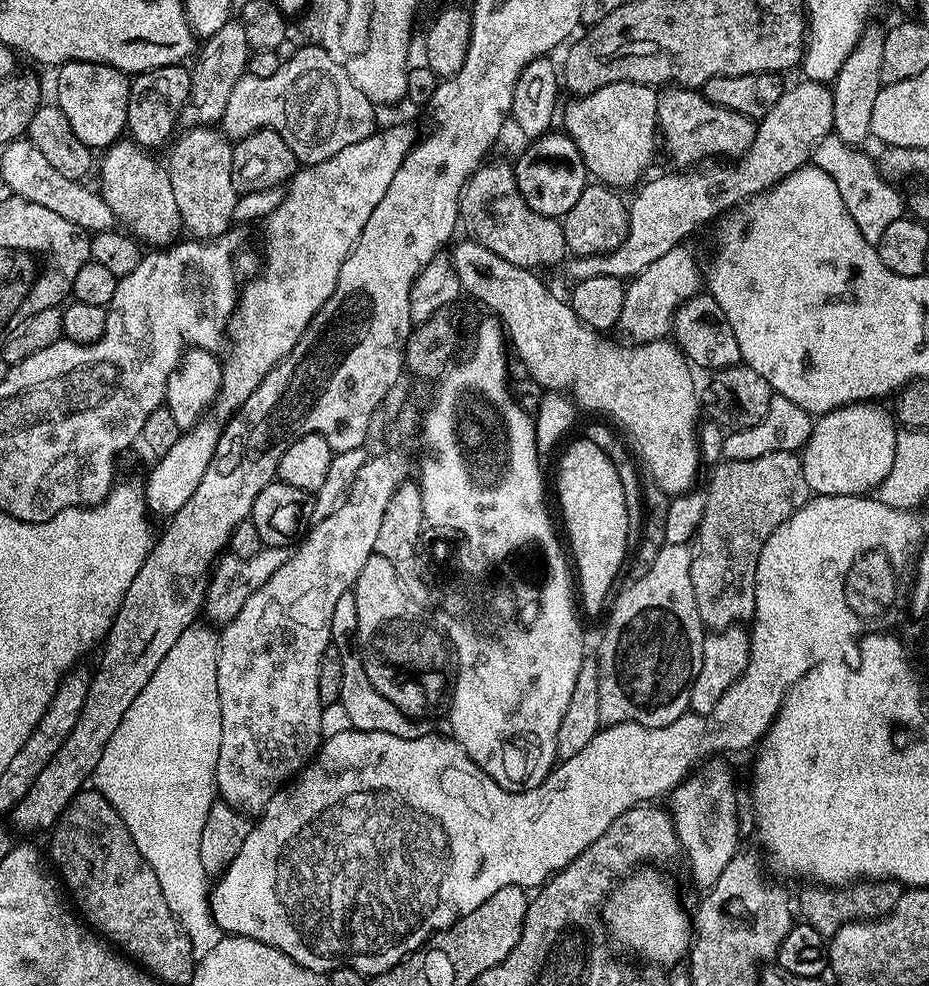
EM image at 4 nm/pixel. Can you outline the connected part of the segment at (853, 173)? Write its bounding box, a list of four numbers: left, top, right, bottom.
[812,133,906,244]

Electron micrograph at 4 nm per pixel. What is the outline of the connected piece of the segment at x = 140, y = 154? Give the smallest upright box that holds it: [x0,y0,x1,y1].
[98,138,182,250]

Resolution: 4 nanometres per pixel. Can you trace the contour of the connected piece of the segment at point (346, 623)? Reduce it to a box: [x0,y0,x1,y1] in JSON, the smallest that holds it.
[330,592,426,738]

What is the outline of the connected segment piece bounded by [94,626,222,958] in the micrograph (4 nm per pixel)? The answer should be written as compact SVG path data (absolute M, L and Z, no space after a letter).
M193 626L188 628L182 634L182 638L178 638L178 642L174 642L174 646L170 646L170 650L166 650L166 658L162 658L162 662L158 662L158 670L154 670L150 682L146 682L142 694L138 694L138 698L134 698L130 710L126 710L126 718L118 726L118 730L114 730L112 743L104 752L103 770L97 771L94 776L95 791L101 792L106 798L106 802L110 802L110 806L114 806L114 810L118 810L118 818L122 818L122 822L126 822L130 834L136 839L136 845L144 853L146 862L150 862L150 870L154 870L154 874L158 874L158 882L162 886L162 898L166 898L166 906L170 906L174 918L190 938L192 955L197 958L210 954L210 950L214 950L214 946L218 946L218 942L222 939L220 927L217 926L212 917L210 877L205 872L202 866L202 858L198 854L198 845L202 838L202 826L206 826L206 814L210 814L210 806L218 799L216 767L218 766L218 750L222 746L222 706L218 706L218 654L220 653L220 641L217 633L215 631L211 632L211 630L213 631L211 627L208 627L209 629L200 627Z

